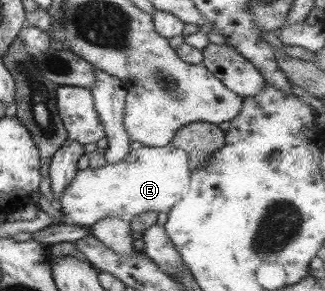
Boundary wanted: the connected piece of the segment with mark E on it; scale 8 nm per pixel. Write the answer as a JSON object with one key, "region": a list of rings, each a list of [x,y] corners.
{"region":[[[170,144],[130,149],[117,163],[77,170],[61,193],[60,212],[65,215],[66,224],[87,228],[104,218],[130,222],[133,216],[143,213],[168,213],[187,191],[190,172],[185,151]]]}

